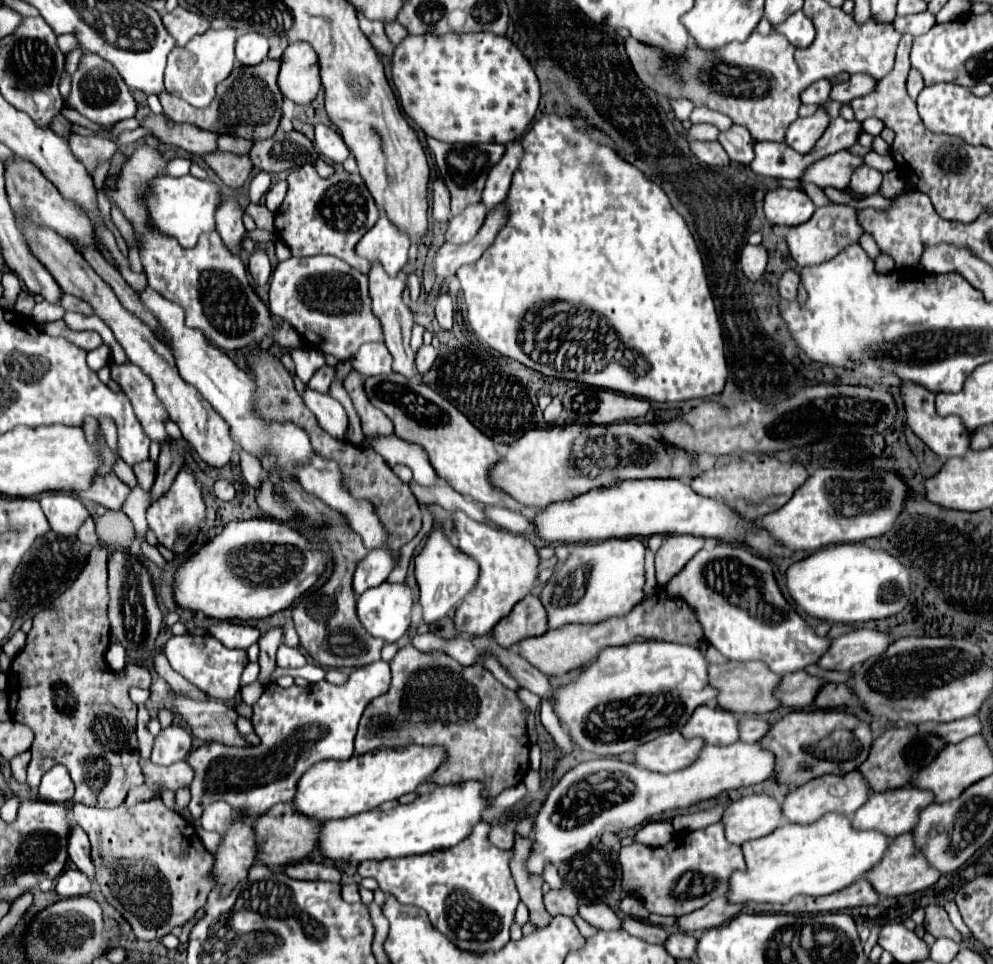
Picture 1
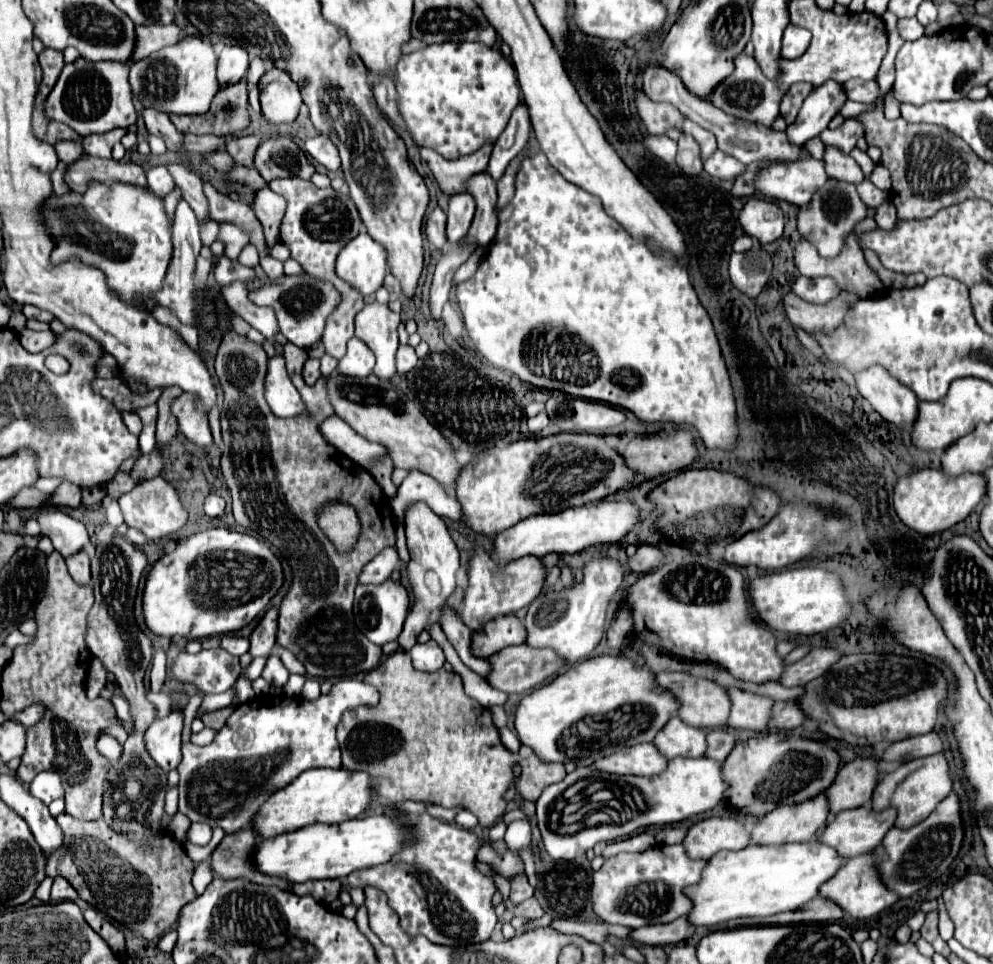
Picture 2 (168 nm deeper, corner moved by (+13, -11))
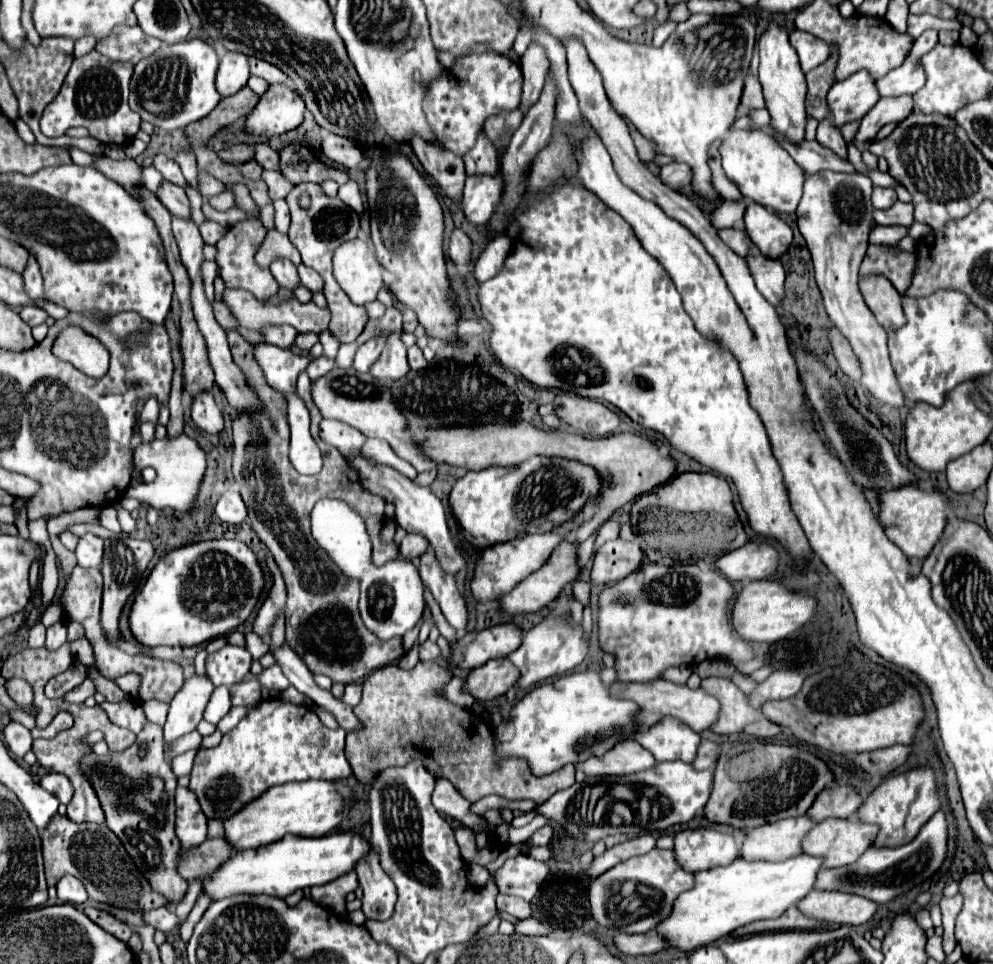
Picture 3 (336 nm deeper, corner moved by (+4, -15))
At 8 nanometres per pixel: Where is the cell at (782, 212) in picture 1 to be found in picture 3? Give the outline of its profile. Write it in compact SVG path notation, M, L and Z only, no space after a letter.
M748 202L744 220L746 220L746 234L764 256L780 258L788 250L792 242L792 230L782 218L762 208L760 204Z

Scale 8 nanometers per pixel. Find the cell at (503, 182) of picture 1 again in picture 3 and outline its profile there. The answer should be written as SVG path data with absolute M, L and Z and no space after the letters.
M536 42L530 44L528 50L522 54L522 58L520 58L520 68L524 74L524 90L522 90L522 102L520 102L522 112L526 112L538 100L548 64L550 62L548 62L544 46L540 46Z

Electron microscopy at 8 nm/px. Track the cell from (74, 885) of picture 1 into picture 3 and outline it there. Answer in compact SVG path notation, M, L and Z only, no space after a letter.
M70 874L62 876L60 882L56 884L56 888L58 888L58 898L62 902L68 902L68 904L84 904L88 900L88 894L86 894L84 884L78 878L70 876Z

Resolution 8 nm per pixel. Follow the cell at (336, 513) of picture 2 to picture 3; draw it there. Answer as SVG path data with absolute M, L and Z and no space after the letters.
M330 498L320 500L312 510L312 536L346 578L358 580L362 620L368 630L378 634L378 638L388 640L392 636L404 636L422 618L426 602L418 568L402 558L386 562L384 566L374 566L372 544L364 520L346 502Z

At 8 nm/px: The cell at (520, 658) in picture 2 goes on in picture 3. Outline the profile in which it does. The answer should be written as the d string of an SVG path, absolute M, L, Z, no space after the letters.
M508 658L490 660L484 666L478 666L468 672L468 676L464 678L462 690L472 694L478 702L498 698L506 694L510 686L516 686L518 670L514 670L512 666L514 664L510 664Z

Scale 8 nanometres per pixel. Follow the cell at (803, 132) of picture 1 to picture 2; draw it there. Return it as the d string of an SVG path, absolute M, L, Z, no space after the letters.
M829 80L829 84L815 88L803 102L797 120L785 130L789 144L801 148L807 140L819 136L827 128L831 118L841 110L843 102L845 92L841 92L841 84L833 84L833 80Z

